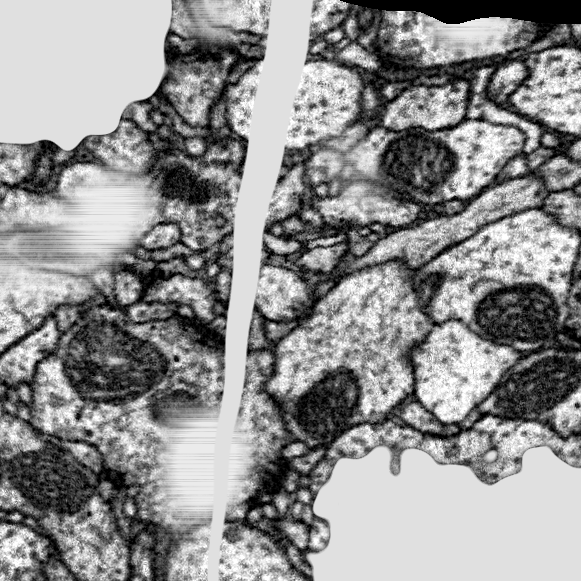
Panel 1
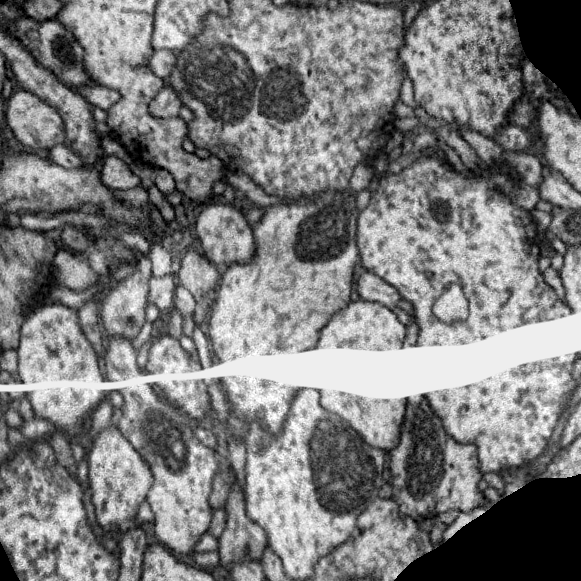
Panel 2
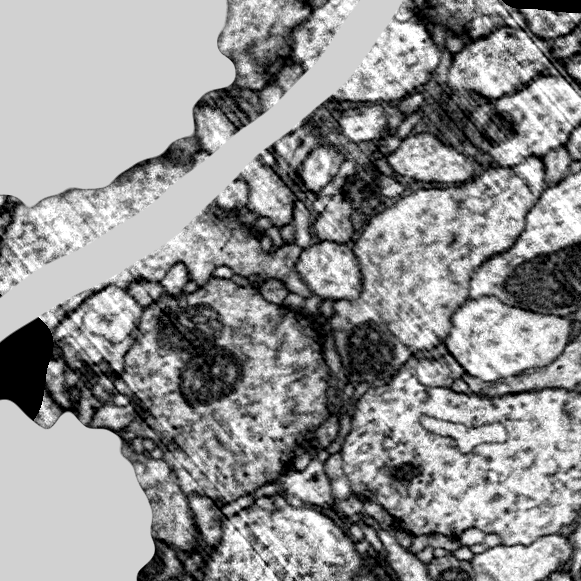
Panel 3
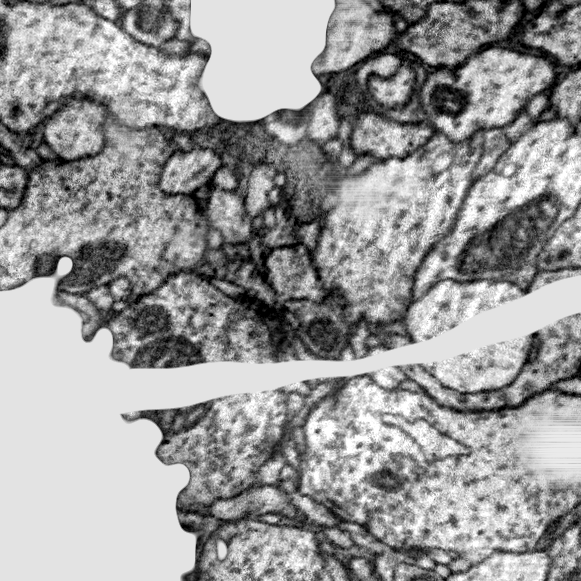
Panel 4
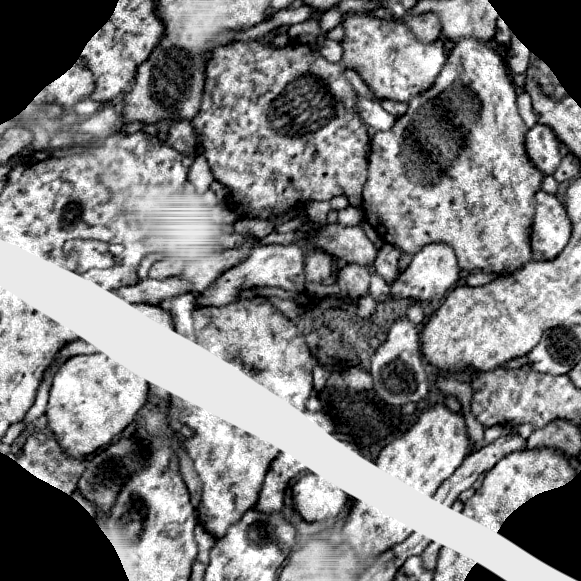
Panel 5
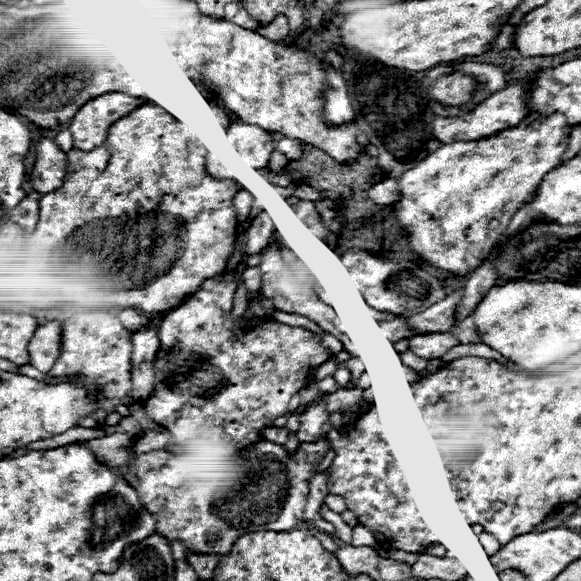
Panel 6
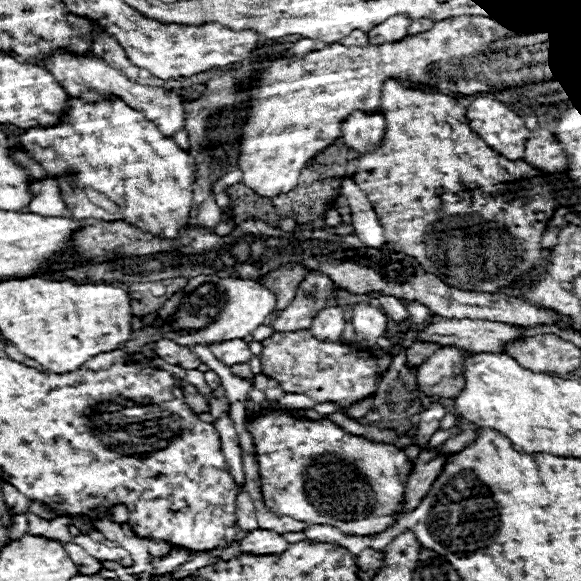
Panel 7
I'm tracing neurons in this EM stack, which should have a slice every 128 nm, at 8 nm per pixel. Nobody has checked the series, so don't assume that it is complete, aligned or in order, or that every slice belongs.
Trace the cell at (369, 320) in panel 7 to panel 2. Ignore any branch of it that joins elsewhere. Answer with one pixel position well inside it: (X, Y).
(112, 21)

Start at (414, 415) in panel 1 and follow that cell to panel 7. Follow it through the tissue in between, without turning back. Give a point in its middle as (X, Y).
(176, 355)

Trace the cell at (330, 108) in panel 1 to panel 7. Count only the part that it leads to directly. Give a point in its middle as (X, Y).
(169, 51)

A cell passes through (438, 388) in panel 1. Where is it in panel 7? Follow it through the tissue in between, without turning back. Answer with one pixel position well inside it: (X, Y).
(61, 324)

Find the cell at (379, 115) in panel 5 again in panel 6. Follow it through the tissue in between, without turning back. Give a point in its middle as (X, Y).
(145, 342)

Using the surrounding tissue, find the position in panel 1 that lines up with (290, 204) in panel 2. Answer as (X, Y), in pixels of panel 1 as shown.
(295, 376)

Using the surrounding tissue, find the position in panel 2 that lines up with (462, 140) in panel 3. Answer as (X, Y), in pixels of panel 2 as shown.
(173, 430)

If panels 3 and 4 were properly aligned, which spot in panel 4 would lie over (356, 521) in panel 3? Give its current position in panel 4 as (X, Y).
(322, 529)

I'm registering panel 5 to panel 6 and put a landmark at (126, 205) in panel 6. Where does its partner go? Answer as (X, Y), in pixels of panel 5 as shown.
(469, 179)

